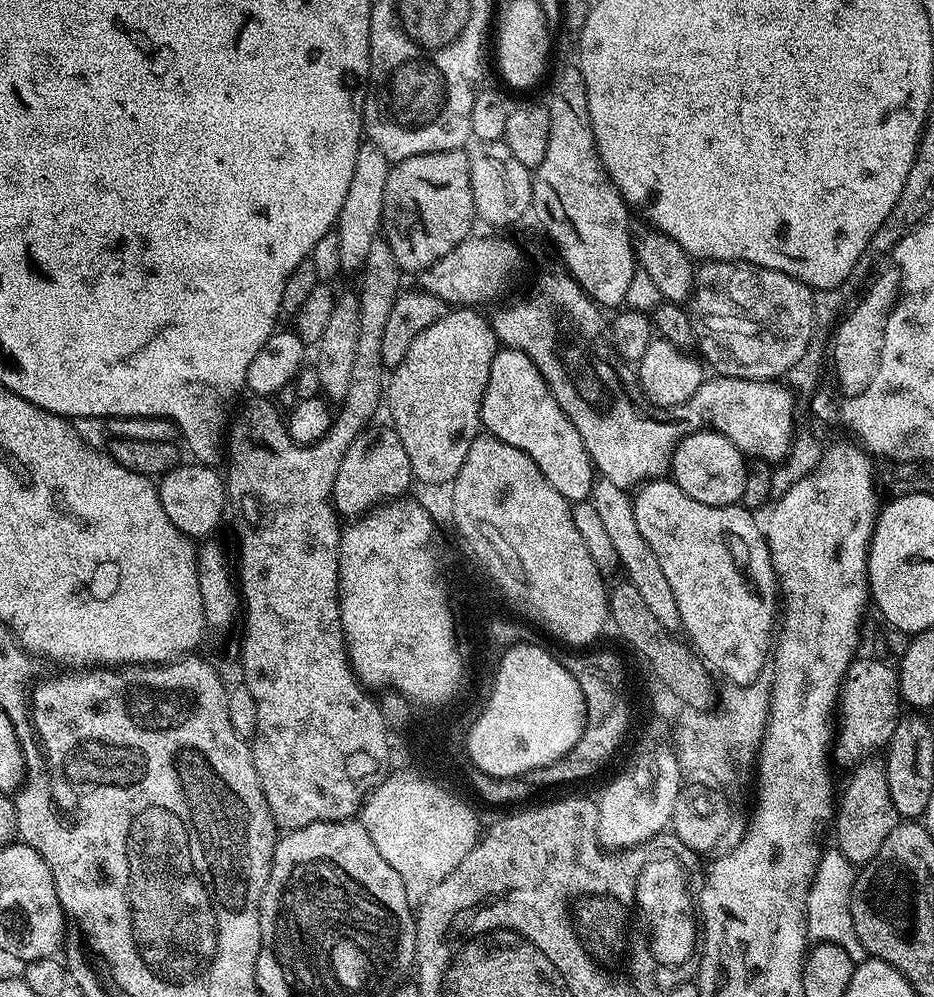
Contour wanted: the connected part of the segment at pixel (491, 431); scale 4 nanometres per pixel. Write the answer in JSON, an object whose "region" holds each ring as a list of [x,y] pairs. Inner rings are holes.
{"region":[[[506,347],[497,351],[490,366],[490,382],[486,382],[486,394],[482,398],[480,423],[486,429],[487,435],[497,436],[502,442],[516,446],[518,450],[522,450],[522,454],[529,456],[538,466],[538,470],[542,470],[546,482],[550,482],[550,486],[554,486],[554,490],[558,490],[558,494],[562,494],[569,502],[579,502],[591,497],[594,487],[592,459],[588,457],[578,430],[574,430],[574,422],[566,418],[562,406],[558,406],[550,386],[542,378],[538,366],[534,366],[534,362],[530,362],[526,354]]]}

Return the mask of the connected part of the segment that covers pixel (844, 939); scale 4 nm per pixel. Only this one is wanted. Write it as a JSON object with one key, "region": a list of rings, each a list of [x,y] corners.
{"region":[[[837,848],[825,849],[816,867],[815,878],[808,891],[807,926],[809,937],[817,943],[839,945],[845,949],[854,964],[867,957],[867,952],[858,938],[854,928],[850,898],[853,894],[853,883],[856,881],[856,868]]]}

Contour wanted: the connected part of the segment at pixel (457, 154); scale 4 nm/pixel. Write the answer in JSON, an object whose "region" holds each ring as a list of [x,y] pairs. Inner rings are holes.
{"region":[[[455,148],[445,152],[427,152],[405,160],[397,160],[389,167],[382,232],[394,250],[398,266],[405,273],[418,274],[422,269],[429,268],[434,262],[453,252],[471,237],[468,235],[472,232],[472,223],[477,223],[477,220],[467,151]]]}

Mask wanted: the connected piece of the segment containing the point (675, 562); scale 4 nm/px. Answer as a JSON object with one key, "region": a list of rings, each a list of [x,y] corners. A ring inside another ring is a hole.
{"region":[[[661,478],[658,480],[650,480],[639,485],[638,491],[635,493],[632,509],[634,510],[634,518],[638,522],[638,530],[642,534],[642,538],[646,538],[646,542],[650,542],[650,550],[654,550],[654,554],[658,558],[658,566],[662,566],[662,574],[666,574],[666,582],[670,582],[670,590],[674,590],[674,598],[678,602],[678,610],[683,631],[688,631],[691,645],[699,652],[705,665],[711,666],[719,675],[724,675],[733,685],[754,683],[756,679],[765,675],[764,663],[768,660],[768,647],[773,647],[772,640],[772,619],[776,616],[776,592],[778,594],[778,577],[776,571],[772,568],[772,555],[768,553],[768,542],[764,538],[763,527],[758,523],[751,511],[743,506],[729,506],[719,508],[718,506],[706,506],[702,502],[698,502],[694,498],[690,498],[690,494],[682,491],[675,480],[671,478]]]}

